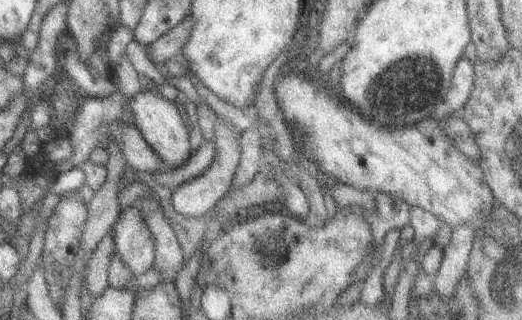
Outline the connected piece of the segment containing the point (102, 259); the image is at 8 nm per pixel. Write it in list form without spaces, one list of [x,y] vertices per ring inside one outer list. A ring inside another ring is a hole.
[[[111,229],[96,244],[95,249],[86,261],[85,289],[87,289],[92,299],[98,298],[108,286],[106,280],[107,266],[113,253],[113,229]]]

